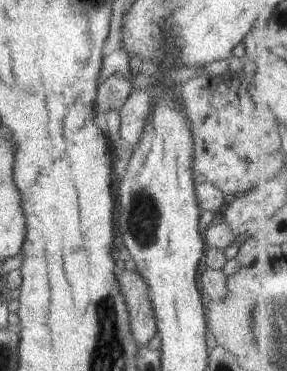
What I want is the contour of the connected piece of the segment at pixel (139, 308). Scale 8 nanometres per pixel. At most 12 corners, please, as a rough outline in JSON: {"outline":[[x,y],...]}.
{"outline":[[137,271],[117,279],[132,338],[143,347],[158,332],[148,287]]}

